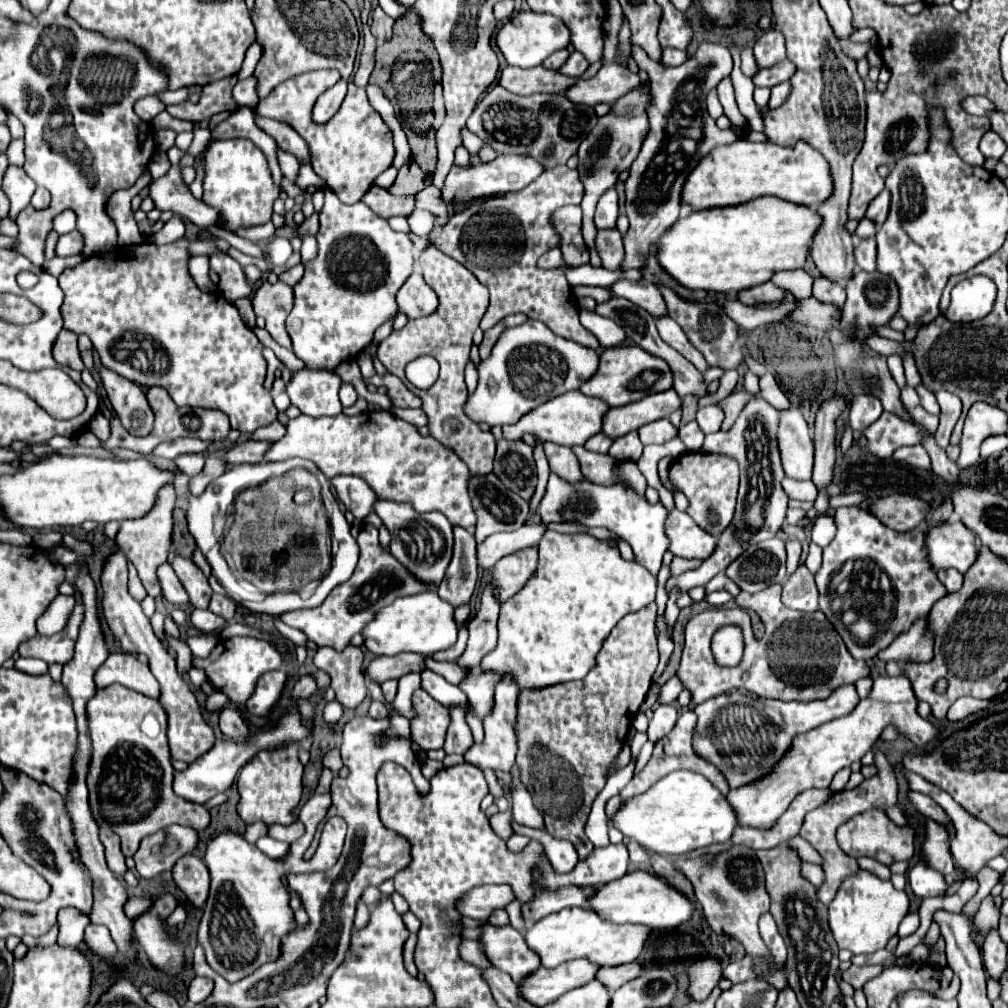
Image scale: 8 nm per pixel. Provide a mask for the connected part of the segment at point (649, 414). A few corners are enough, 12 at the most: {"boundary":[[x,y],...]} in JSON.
{"boundary":[[675,389],[609,409],[603,433],[623,437],[669,417],[681,399]]}

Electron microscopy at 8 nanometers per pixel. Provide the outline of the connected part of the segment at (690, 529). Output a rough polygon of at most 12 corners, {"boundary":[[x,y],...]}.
{"boundary":[[669,511],[669,551],[707,559],[715,537],[695,527],[683,511]]}

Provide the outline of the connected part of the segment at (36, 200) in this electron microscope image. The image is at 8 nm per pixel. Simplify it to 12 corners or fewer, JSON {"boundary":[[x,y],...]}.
{"boundary":[[37,188],[31,198],[35,209],[47,208],[51,201],[50,193]]}

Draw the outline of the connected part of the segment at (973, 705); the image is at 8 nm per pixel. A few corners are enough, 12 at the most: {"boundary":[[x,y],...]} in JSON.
{"boundary":[[961,697],[951,705],[947,719],[961,721],[989,709],[993,701]]}

